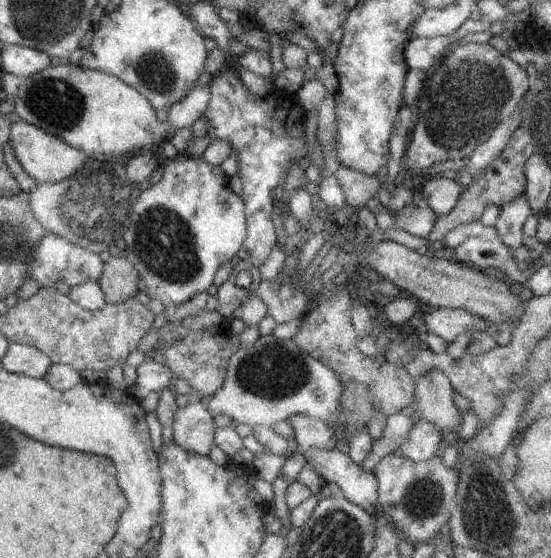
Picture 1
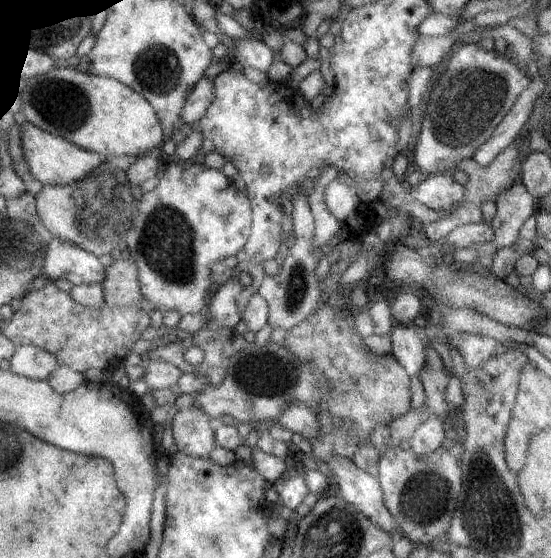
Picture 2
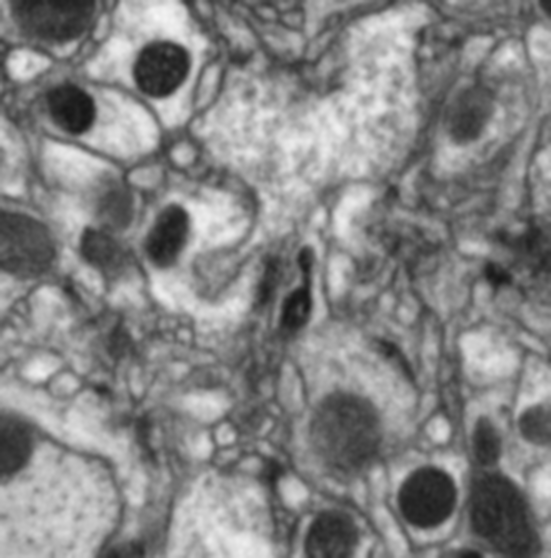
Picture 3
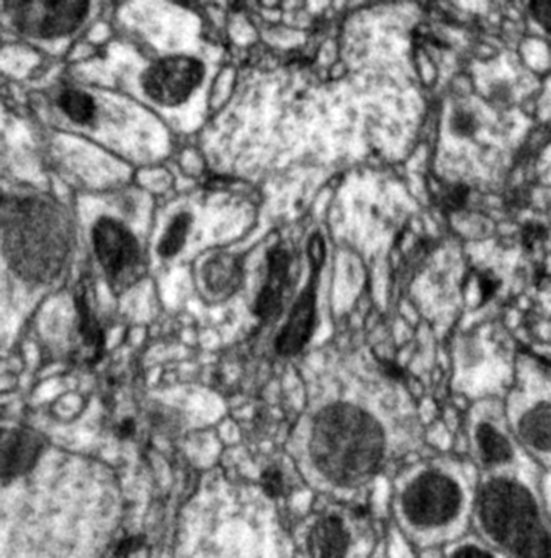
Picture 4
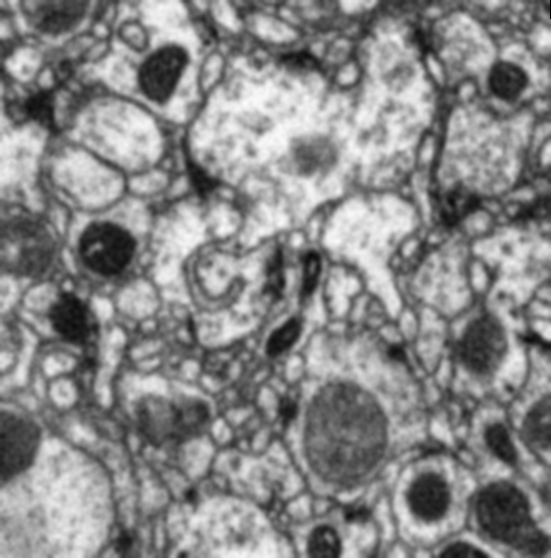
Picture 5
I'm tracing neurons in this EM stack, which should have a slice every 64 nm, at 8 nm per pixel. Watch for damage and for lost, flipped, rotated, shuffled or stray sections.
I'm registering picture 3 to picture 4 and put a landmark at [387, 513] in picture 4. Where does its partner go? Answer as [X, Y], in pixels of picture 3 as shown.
[386, 512]

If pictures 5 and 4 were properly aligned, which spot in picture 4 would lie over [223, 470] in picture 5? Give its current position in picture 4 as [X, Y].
[230, 467]

